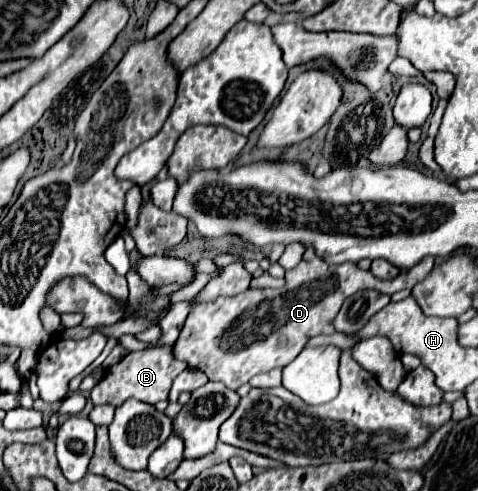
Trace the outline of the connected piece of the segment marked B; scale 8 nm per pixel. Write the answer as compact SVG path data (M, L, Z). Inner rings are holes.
M172 347L134 351L106 371L104 379L92 389L90 399L94 405L112 405L112 407L120 407L128 399L136 399L136 401L144 401L144 403L154 405L156 401L168 399L168 391L172 387L172 381L184 369L186 369L186 365L172 357Z

